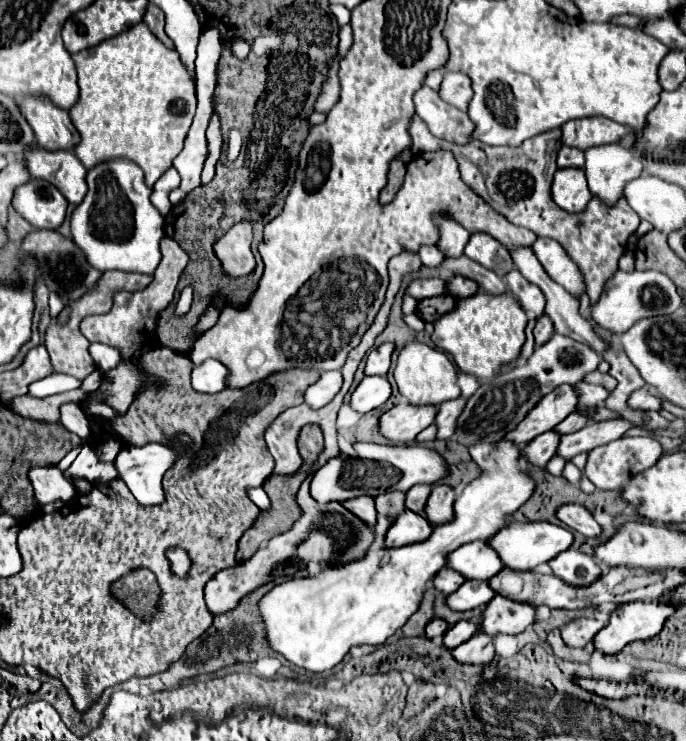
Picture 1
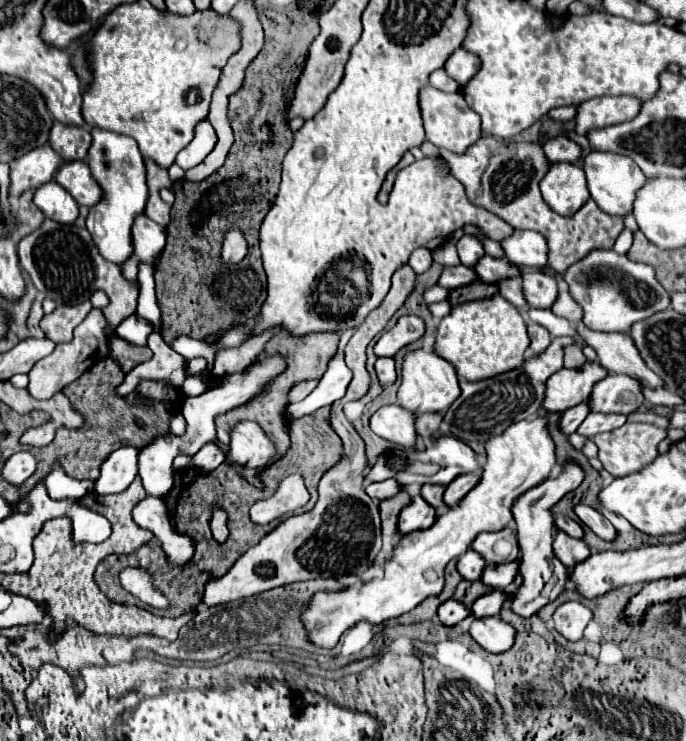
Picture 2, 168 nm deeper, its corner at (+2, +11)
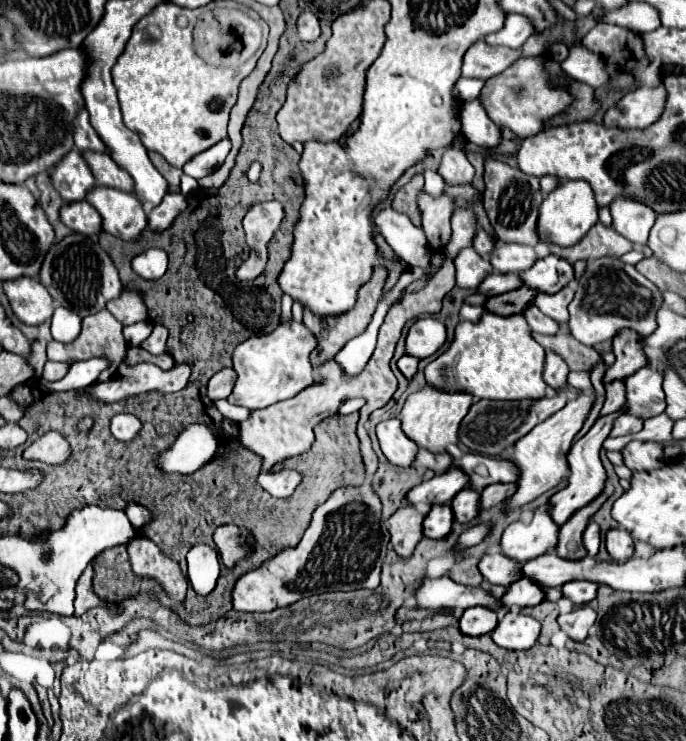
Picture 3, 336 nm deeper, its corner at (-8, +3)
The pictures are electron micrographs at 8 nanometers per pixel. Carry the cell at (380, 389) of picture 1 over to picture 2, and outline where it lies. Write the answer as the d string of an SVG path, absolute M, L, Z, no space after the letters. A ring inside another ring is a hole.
M380 357L380 359L376 359L374 369L376 369L378 381L380 381L382 387L386 387L388 383L396 381L396 371L394 371L394 359L392 357Z

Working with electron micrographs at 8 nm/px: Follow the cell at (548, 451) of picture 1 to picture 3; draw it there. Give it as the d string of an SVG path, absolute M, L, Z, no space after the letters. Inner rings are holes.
M624 379L604 383L604 387L606 387L606 401L602 405L602 413L614 413L624 405Z

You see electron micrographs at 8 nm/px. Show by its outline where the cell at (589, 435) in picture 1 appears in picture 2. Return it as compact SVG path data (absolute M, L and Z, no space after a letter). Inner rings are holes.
M590 413L586 421L582 421L576 433L584 437L594 437L598 433L612 431L624 423L626 423L626 415L620 415L620 413Z

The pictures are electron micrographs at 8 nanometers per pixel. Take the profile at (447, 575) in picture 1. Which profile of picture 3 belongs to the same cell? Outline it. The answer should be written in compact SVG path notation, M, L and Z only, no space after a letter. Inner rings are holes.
M496 553L496 555L484 555L480 559L480 573L496 585L512 585L512 581L518 581L522 577L520 573L520 563L512 561L510 557L504 557L504 553Z

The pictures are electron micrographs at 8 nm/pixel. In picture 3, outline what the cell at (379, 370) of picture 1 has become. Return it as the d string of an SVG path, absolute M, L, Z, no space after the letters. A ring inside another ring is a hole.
M434 317L418 319L406 337L406 355L414 355L418 359L430 357L446 343L446 327L442 321Z

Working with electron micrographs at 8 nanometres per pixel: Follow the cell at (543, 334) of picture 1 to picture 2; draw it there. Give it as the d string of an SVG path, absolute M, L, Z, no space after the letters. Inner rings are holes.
M530 323L528 325L528 335L530 335L530 353L532 355L538 355L538 353L542 353L548 345L550 345L550 333L548 333L548 329L544 329L542 325L536 325L536 323Z

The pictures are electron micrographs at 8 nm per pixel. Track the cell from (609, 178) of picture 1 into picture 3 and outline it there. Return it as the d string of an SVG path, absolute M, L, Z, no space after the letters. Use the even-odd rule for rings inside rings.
M616 199L610 205L610 213L612 213L612 227L626 237L628 241L636 243L636 245L644 245L648 241L648 233L656 221L656 213L642 205L640 201L632 201L632 199Z

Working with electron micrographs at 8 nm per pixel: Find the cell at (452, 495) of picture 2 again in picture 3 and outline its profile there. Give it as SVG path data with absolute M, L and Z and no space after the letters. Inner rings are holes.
M496 483L496 485L488 485L484 487L482 495L480 495L480 505L482 509L490 509L494 505L500 505L504 501L508 501L512 497L512 491L516 491L516 483Z

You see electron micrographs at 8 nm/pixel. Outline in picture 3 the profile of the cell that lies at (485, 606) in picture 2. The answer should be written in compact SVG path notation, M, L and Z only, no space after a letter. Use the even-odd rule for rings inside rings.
M522 577L520 581L512 583L508 593L502 597L504 609L510 609L512 605L518 607L528 607L528 605L538 605L544 601L544 587L536 585L536 581Z

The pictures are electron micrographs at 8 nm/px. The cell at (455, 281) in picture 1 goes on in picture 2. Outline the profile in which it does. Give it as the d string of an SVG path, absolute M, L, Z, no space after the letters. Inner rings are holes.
M490 255L482 257L482 261L478 261L478 265L474 265L472 269L478 273L478 281L482 283L498 283L500 279L520 275L508 259L494 259Z

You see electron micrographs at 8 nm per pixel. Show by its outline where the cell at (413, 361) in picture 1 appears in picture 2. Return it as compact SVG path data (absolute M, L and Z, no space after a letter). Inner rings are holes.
M414 349L404 355L402 383L398 389L398 403L404 409L414 411L416 415L422 415L428 411L444 411L448 405L456 401L458 395L460 395L460 387L458 387L456 369L450 363L446 363L440 355L424 349Z

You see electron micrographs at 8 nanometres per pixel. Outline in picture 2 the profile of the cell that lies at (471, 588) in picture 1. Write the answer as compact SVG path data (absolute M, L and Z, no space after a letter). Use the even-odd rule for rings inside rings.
M518 561L504 565L486 565L480 581L490 589L506 589L514 581L516 573L518 573Z

